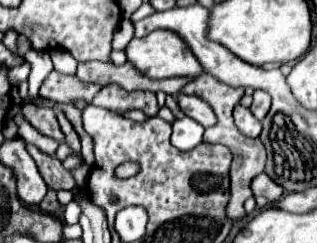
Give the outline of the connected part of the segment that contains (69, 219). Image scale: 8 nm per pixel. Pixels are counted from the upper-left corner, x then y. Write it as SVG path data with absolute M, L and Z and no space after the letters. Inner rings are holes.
M73 198L67 208L65 208L65 214L63 214L63 220L65 224L75 224L79 220L79 214L81 214L81 208L79 208L79 200Z

